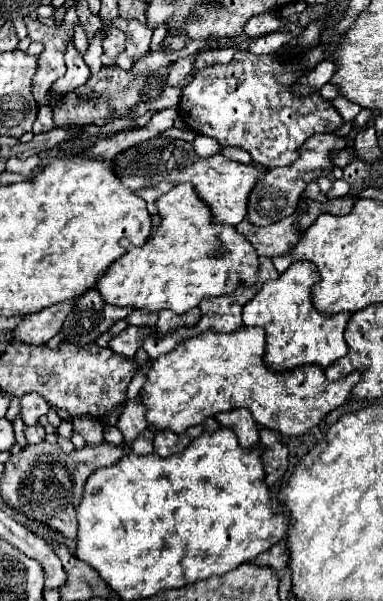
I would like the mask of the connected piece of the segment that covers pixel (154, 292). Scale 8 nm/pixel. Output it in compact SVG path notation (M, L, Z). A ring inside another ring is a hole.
M190 182L174 186L158 198L156 206L162 224L154 238L126 252L98 280L98 292L108 304L156 312L168 308L182 314L198 306L204 296L230 294L238 284L254 284L258 280L258 254L252 244L234 226L216 222L210 206Z

